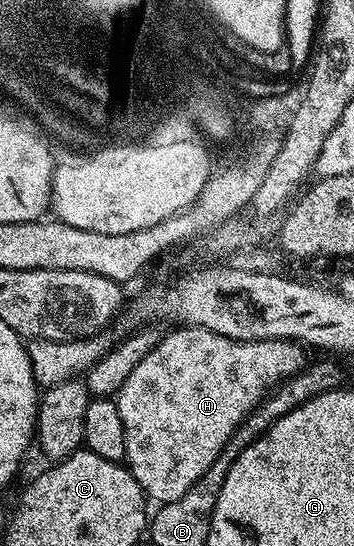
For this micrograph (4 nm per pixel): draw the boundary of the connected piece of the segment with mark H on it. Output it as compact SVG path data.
M179 326L174 330L176 332L168 331L164 335L163 341L153 350L149 350L149 354L145 354L145 358L141 358L141 363L138 366L133 366L133 374L129 374L129 378L125 378L121 390L114 397L115 405L119 407L121 414L121 426L125 426L126 467L131 469L133 478L137 478L144 496L156 505L168 504L181 498L181 494L185 494L185 490L189 490L189 486L193 486L193 482L197 482L197 478L201 478L201 474L205 474L205 470L209 470L209 466L213 466L213 462L217 462L217 454L221 454L221 450L229 442L231 435L239 429L240 422L261 403L268 391L285 378L296 376L305 367L302 352L304 349L293 340L230 340L204 328L190 326Z

